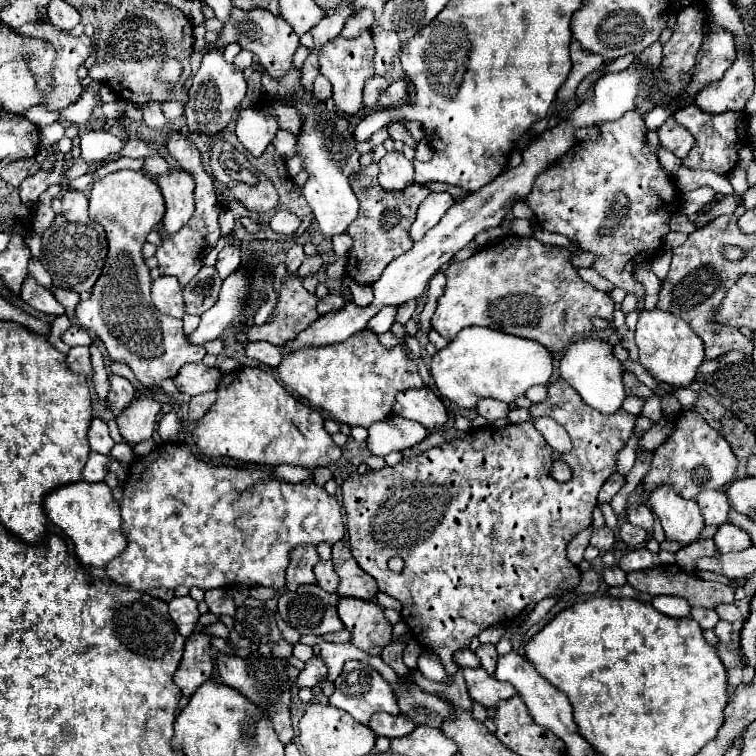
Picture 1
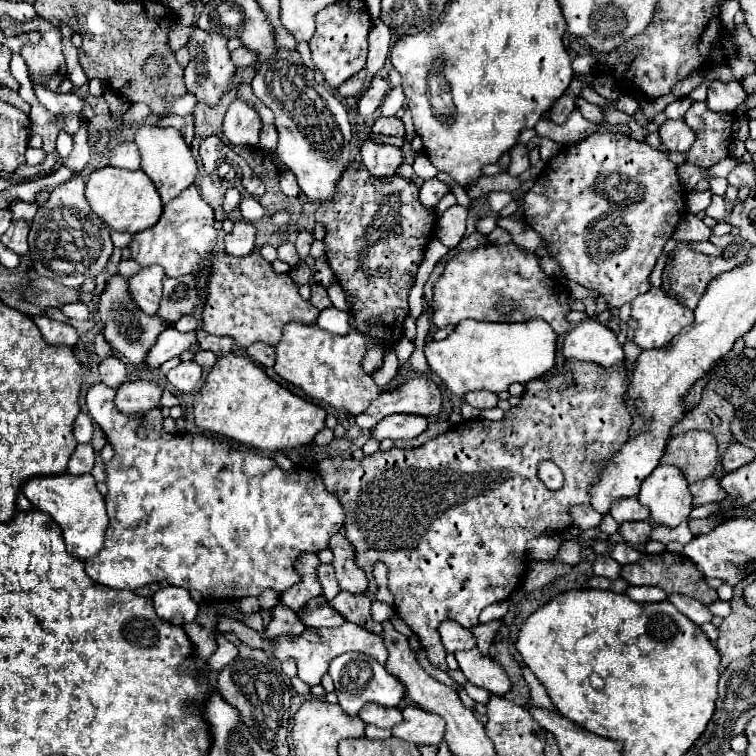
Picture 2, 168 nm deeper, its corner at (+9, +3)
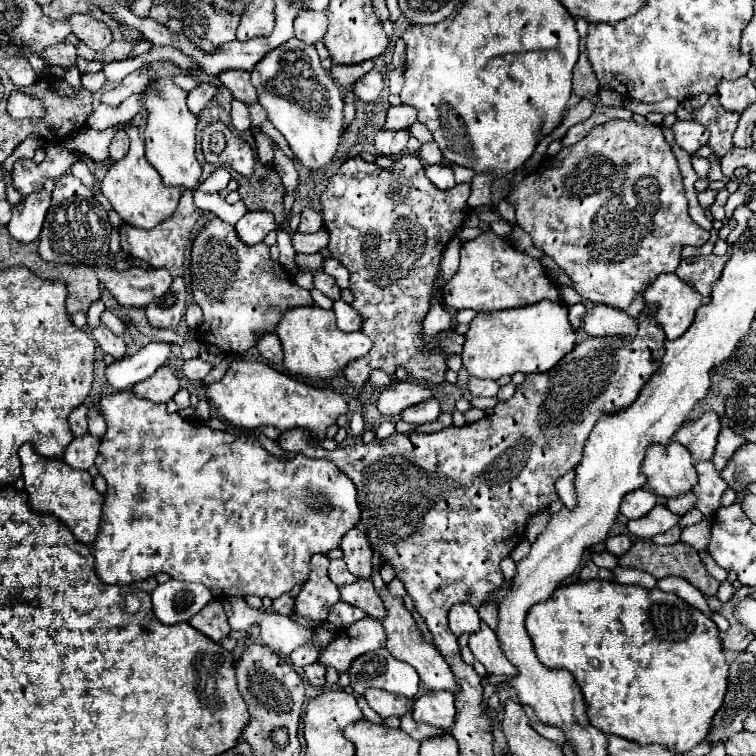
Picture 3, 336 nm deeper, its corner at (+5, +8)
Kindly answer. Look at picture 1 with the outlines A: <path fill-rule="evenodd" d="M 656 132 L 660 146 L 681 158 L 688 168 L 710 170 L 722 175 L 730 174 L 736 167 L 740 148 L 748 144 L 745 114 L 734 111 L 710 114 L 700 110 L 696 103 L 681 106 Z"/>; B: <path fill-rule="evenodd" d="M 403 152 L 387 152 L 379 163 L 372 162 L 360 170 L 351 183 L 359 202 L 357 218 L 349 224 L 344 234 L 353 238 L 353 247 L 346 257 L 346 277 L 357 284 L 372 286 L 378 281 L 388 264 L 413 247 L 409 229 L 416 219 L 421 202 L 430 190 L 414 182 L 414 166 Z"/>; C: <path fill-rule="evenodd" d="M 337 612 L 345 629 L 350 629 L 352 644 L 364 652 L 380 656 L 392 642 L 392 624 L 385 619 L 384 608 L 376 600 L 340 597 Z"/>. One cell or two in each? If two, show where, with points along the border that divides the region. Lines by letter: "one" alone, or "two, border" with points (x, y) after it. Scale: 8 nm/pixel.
A: two, border (672, 117), (694, 138), (688, 154), (682, 159)
B: two, border (378, 164), (378, 183), (389, 192), (399, 191), (407, 185), (414, 183)
C: one

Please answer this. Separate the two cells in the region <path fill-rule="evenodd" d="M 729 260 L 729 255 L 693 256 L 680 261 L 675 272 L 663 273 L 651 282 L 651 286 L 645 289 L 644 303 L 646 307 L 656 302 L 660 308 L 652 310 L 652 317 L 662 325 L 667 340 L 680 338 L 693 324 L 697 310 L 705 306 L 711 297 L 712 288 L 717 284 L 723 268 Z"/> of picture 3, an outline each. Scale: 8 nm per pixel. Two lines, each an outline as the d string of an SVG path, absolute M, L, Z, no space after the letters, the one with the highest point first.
M710 254L709 256L693 256L680 261L675 273L684 282L691 284L693 288L707 298L711 297L712 288L717 284L720 275L722 274L723 268L729 260L729 255L716 256L716 254Z
M675 272L658 275L645 289L643 297L646 307L652 307L652 302L660 306L656 312L652 310L651 315L662 325L667 340L685 334L693 324L697 310L709 301Z

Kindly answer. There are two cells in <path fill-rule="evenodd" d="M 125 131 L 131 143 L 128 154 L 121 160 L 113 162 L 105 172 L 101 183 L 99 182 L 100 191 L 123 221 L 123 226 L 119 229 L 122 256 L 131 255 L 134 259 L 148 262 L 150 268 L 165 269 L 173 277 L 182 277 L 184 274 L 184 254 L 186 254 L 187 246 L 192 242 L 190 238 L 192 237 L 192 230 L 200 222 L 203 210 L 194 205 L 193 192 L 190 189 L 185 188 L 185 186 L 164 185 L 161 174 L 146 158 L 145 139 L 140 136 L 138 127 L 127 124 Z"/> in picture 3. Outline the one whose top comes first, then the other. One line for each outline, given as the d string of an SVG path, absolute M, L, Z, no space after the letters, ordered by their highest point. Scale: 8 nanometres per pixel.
M127 124L125 131L131 143L128 154L108 167L103 180L99 182L99 189L123 223L135 228L152 229L172 216L187 188L164 185L161 174L146 158L145 139L140 136L138 127Z
M190 189L185 190L172 216L152 229L135 228L123 223L119 229L122 256L131 255L134 259L148 262L150 268L165 269L173 277L182 277L184 274L184 254L186 254L187 246L192 242L190 238L192 230L200 222L203 214L203 210L194 205L192 193Z

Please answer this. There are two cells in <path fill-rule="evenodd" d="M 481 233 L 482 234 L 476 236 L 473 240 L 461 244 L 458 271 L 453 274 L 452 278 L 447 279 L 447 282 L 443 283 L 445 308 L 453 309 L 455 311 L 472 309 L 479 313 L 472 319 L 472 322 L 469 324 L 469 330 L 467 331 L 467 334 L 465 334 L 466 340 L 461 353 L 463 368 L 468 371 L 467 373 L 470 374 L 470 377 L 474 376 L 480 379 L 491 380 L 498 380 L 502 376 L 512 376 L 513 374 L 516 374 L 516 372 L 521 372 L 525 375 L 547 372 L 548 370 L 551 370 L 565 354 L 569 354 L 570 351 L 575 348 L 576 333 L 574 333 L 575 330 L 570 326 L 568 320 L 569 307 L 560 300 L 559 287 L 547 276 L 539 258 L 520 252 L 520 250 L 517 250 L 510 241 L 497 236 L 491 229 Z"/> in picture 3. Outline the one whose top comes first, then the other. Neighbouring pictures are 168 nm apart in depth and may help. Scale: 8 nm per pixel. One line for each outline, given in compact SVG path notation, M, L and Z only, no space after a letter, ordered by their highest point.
M491 229L481 232L469 242L461 244L458 271L444 285L445 308L455 311L472 309L478 313L521 308L541 300L561 301L559 287L547 276L540 259L517 250L510 241L497 236Z
M541 300L521 308L476 314L465 334L463 368L470 377L491 380L516 372L527 375L551 370L575 348L576 333L568 320L568 308L562 301Z

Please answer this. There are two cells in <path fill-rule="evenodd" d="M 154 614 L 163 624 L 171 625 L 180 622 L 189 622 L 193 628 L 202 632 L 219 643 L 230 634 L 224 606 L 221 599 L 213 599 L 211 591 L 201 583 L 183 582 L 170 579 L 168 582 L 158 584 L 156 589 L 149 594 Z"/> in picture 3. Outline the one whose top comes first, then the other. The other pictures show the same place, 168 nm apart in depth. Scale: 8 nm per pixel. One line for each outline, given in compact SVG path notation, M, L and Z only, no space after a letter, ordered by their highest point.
M174 579L158 584L149 597L156 618L167 625L192 619L213 600L207 586Z
M213 599L208 602L203 610L200 610L198 614L195 614L187 622L217 643L228 637L231 631L221 599Z

